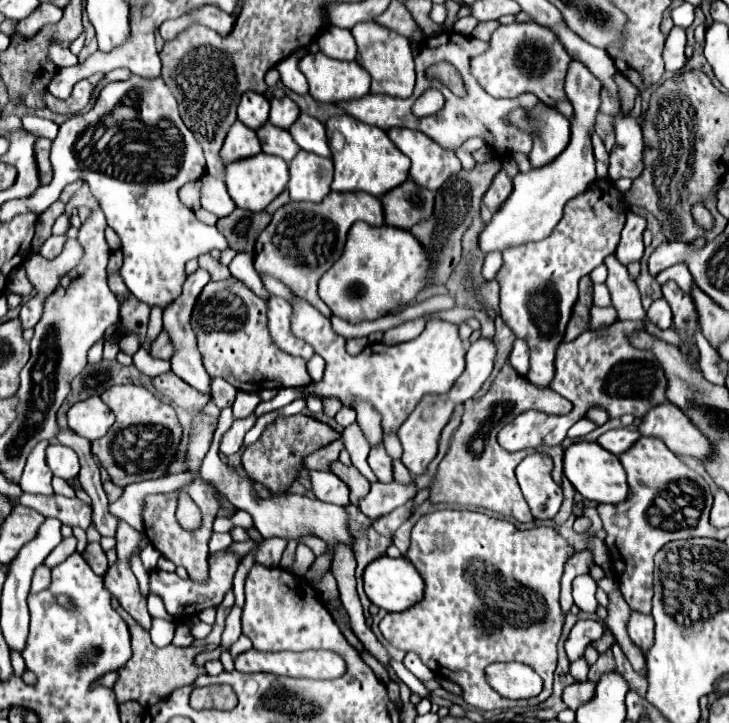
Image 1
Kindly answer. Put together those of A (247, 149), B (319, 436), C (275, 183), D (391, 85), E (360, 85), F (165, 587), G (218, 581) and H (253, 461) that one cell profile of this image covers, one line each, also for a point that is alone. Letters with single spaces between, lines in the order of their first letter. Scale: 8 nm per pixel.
A
B H
C
D
E
F G

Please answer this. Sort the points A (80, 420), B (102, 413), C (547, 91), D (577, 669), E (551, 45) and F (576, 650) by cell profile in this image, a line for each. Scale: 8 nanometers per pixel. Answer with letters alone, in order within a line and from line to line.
A B
C E
D
F

